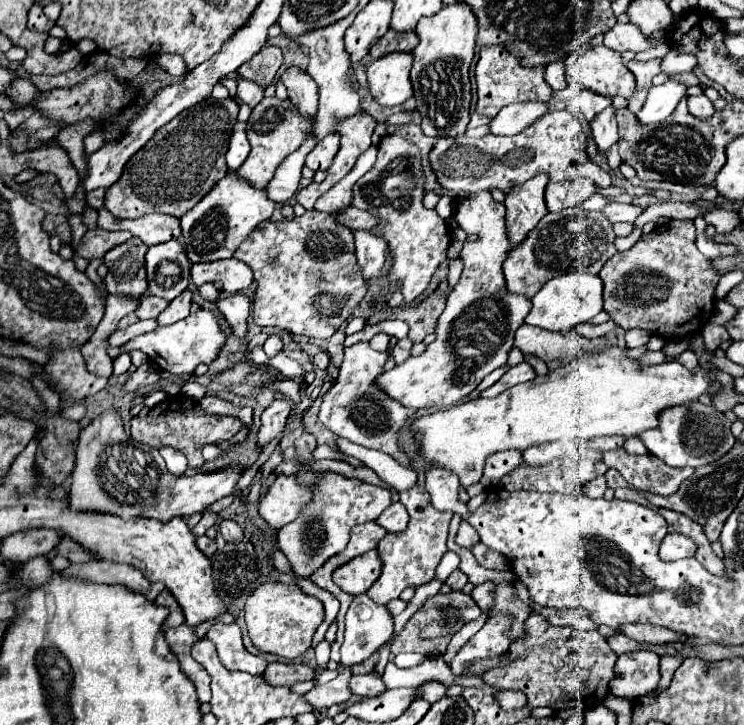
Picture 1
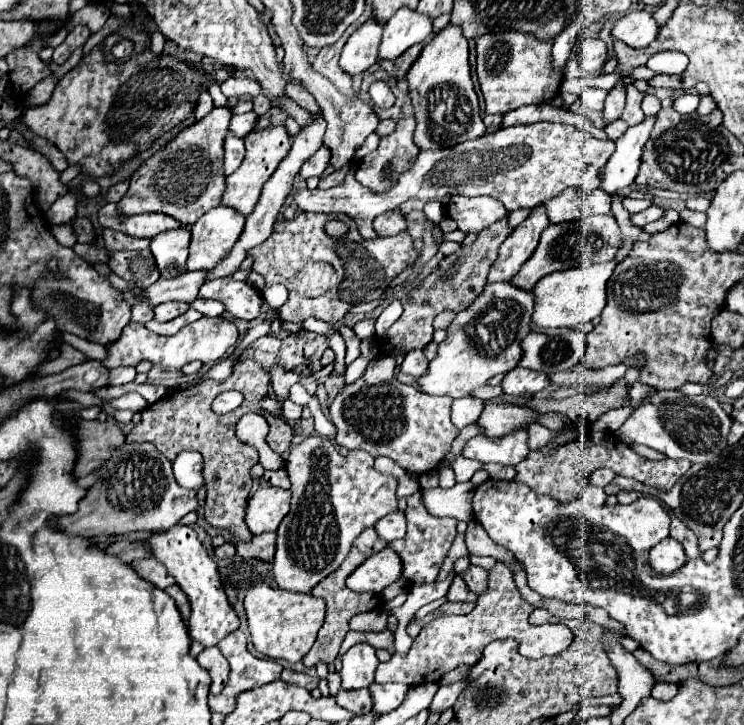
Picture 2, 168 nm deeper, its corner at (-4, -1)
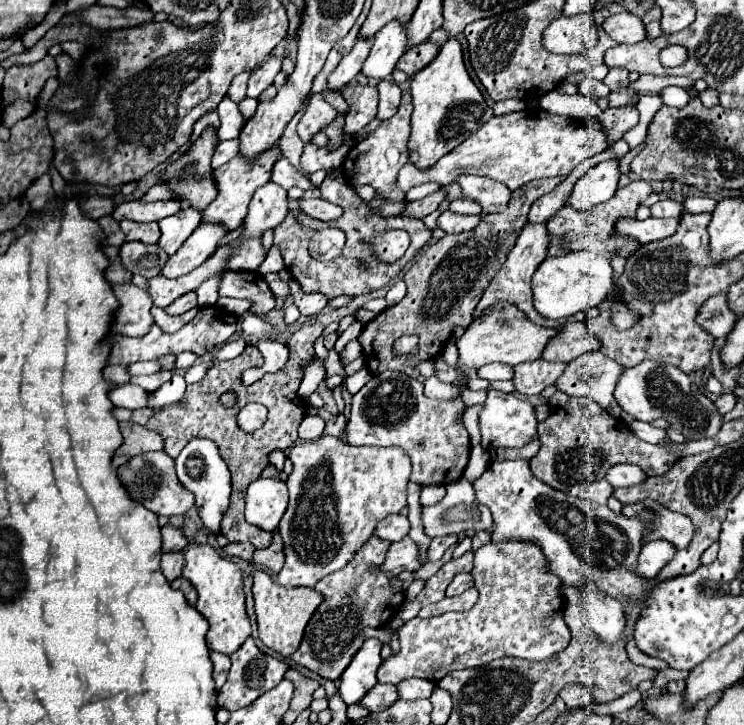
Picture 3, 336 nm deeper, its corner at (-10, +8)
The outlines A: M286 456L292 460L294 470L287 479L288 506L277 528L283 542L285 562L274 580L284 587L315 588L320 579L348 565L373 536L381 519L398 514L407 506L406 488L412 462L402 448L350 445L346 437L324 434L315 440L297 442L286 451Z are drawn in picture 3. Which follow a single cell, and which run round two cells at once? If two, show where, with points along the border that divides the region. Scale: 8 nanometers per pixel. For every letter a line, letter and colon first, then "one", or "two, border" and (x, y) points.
A: one

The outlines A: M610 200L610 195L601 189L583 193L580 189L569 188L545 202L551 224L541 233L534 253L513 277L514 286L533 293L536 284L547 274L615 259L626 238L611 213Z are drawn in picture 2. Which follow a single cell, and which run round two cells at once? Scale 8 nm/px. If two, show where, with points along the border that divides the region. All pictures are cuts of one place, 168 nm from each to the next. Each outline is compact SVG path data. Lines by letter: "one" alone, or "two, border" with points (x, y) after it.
A: two, border (610, 213), (596, 212), (580, 218), (551, 223)

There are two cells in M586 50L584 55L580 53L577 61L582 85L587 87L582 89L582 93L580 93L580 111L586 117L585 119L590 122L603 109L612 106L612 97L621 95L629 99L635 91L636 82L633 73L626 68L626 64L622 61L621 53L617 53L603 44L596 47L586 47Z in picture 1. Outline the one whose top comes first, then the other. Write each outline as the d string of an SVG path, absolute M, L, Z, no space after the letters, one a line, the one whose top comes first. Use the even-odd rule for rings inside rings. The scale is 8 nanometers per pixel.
M603 44L586 47L586 50L577 59L582 85L606 98L621 95L629 99L635 91L636 82L633 73L622 61L621 53Z
M588 88L582 89L582 93L580 93L580 111L588 122L592 121L598 113L609 106L612 106L612 98L606 98L605 95L590 91Z

